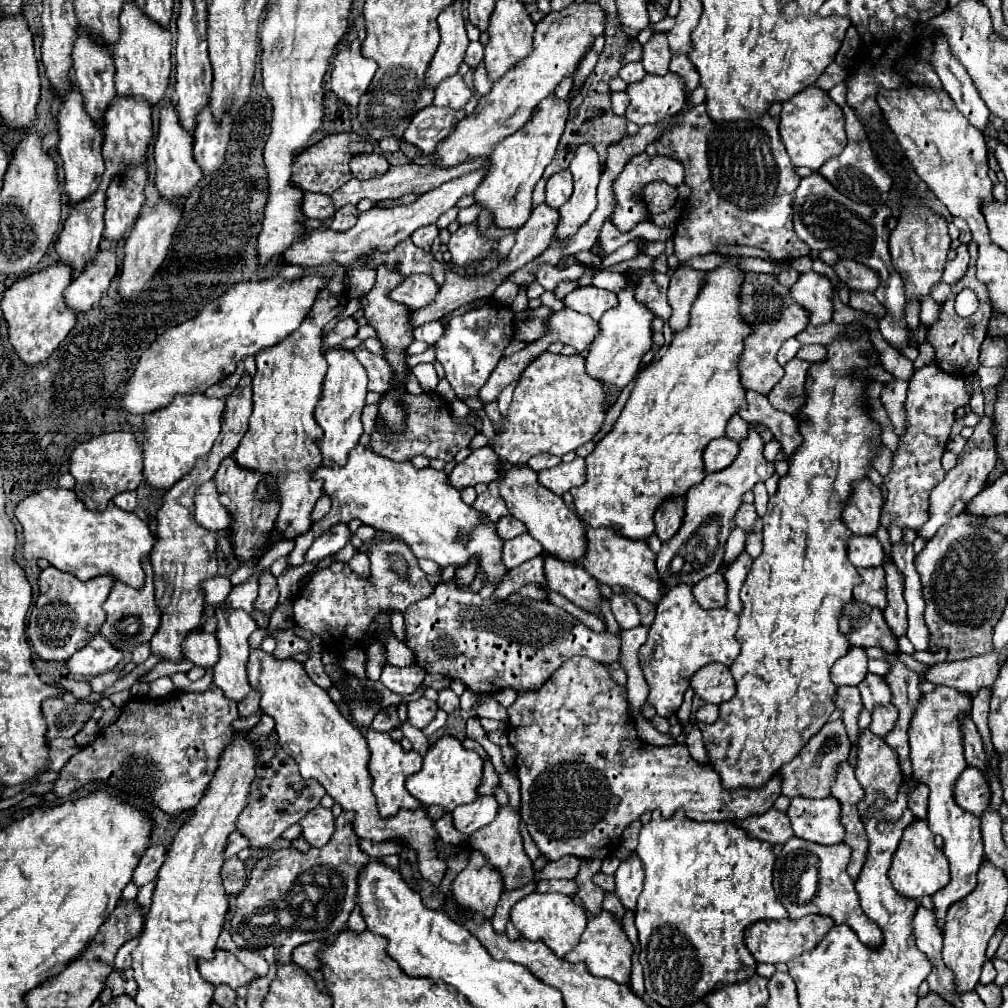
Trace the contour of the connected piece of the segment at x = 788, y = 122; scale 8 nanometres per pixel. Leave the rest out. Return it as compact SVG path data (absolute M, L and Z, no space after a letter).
M807 87L783 103L779 133L791 161L797 167L809 167L813 171L817 171L827 159L841 155L843 147L847 145L843 111L819 87Z

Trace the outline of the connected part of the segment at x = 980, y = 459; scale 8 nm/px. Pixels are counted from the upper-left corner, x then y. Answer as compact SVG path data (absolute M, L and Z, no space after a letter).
M974 374L968 377L967 380L973 386L973 393L969 405L974 413L981 415L981 423L975 427L973 437L967 441L965 449L961 451L961 455L959 455L959 459L957 459L957 465L955 465L951 471L947 471L945 479L931 491L931 499L929 499L929 521L917 531L917 537L923 537L923 539L931 539L931 537L935 535L935 531L937 531L939 527L943 527L951 517L963 513L965 503L967 503L969 499L973 499L977 493L981 493L981 489L983 489L985 483L987 483L989 473L993 471L993 467L995 467L995 463L997 463L993 423L991 423L991 419L985 417L984 395L979 385L979 378Z

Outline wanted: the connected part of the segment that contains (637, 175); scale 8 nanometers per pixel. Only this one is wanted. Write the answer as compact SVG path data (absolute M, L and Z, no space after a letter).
M647 153L633 155L627 161L625 169L619 173L619 177L615 179L615 185L613 185L613 195L615 195L617 203L615 203L615 211L613 211L611 221L621 233L631 231L637 223L643 223L647 219L647 209L645 209L641 191L651 181L665 181L673 187L679 187L683 183L683 165L671 157L657 157L657 155L647 155Z

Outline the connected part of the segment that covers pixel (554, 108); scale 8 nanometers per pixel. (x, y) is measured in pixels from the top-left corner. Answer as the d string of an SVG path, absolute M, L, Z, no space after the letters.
M549 95L533 111L531 119L513 135L505 137L493 147L489 155L487 179L475 189L475 199L479 205L491 211L495 225L503 229L519 229L531 215L531 195L535 183L541 179L545 167L551 163L557 143L565 131L565 121L569 113L569 103Z

